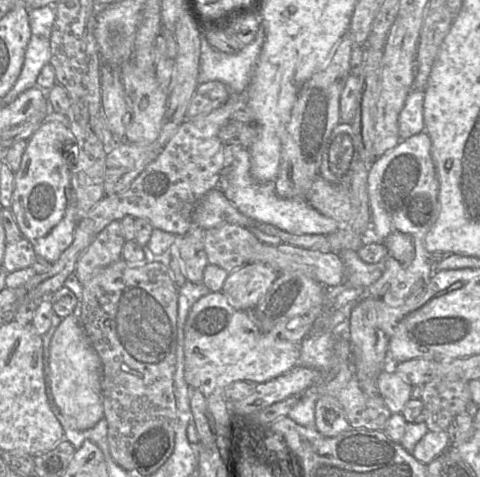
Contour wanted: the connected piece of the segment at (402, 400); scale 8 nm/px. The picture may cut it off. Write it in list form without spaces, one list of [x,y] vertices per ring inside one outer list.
[[[382,371],[377,378],[377,389],[391,413],[401,414],[412,398],[413,386],[396,372]]]

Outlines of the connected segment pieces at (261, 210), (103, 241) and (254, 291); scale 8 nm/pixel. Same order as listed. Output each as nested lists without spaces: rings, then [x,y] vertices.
[[[242,147],[232,167],[221,172],[221,183],[218,187],[235,208],[245,216],[258,223],[271,224],[284,232],[301,235],[330,234],[341,226],[335,220],[315,210],[303,197],[279,196],[276,193],[274,182],[261,183],[253,178],[251,167],[249,149]]]
[[[121,222],[108,224],[77,261],[74,274],[80,283],[86,284],[93,273],[121,259],[125,242]]]
[[[248,263],[229,273],[222,292],[236,309],[253,311],[279,273],[264,263]]]

